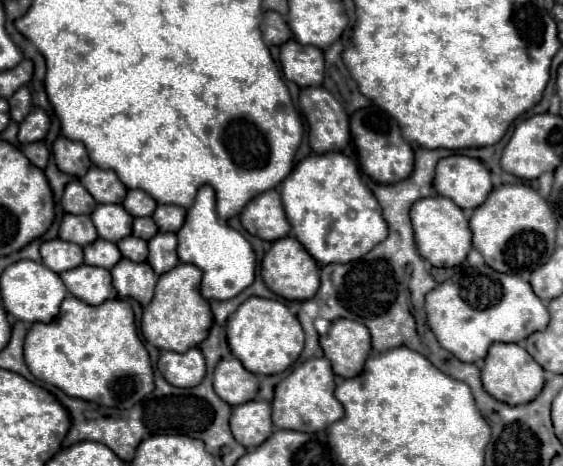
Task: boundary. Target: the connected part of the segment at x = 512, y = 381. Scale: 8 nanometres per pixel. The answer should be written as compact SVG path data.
M493 343L481 371L485 391L507 405L521 405L533 401L543 389L543 375L545 371L541 369L541 365L537 365L537 361L533 361L533 357L529 357L529 353L517 343Z

